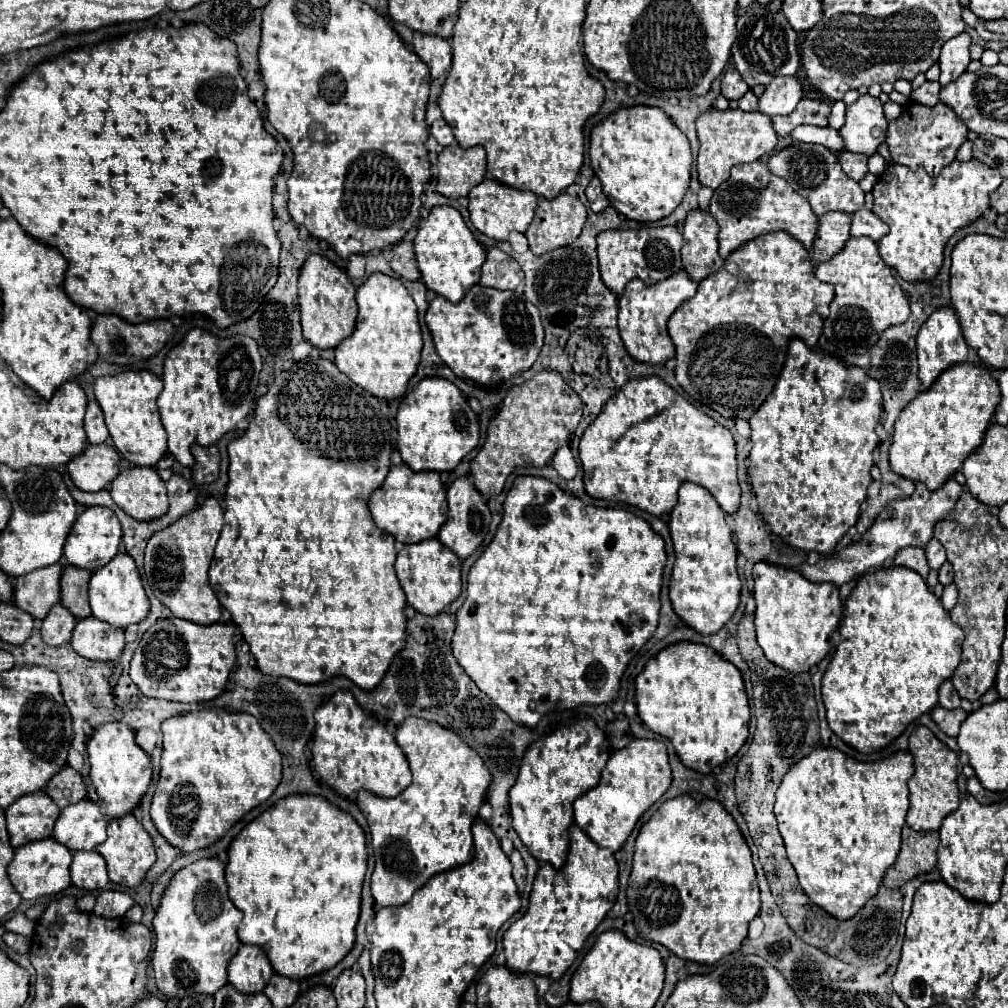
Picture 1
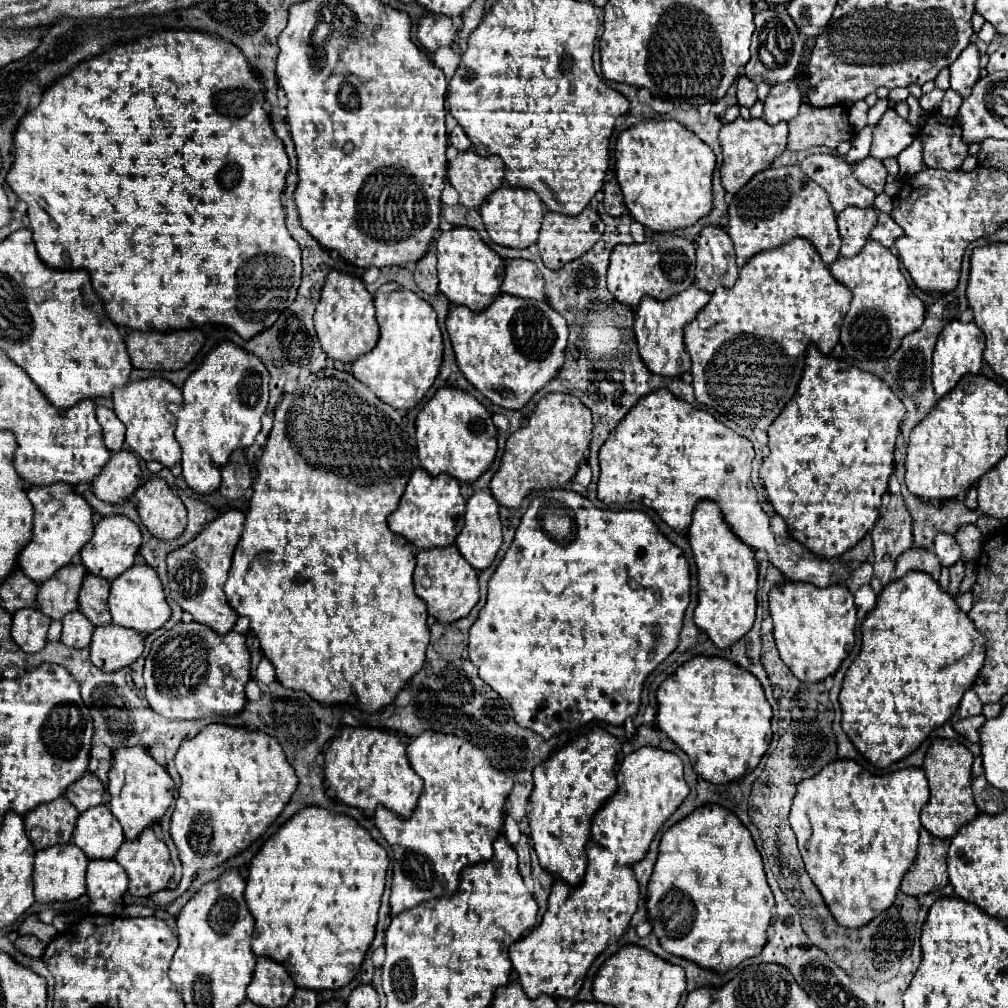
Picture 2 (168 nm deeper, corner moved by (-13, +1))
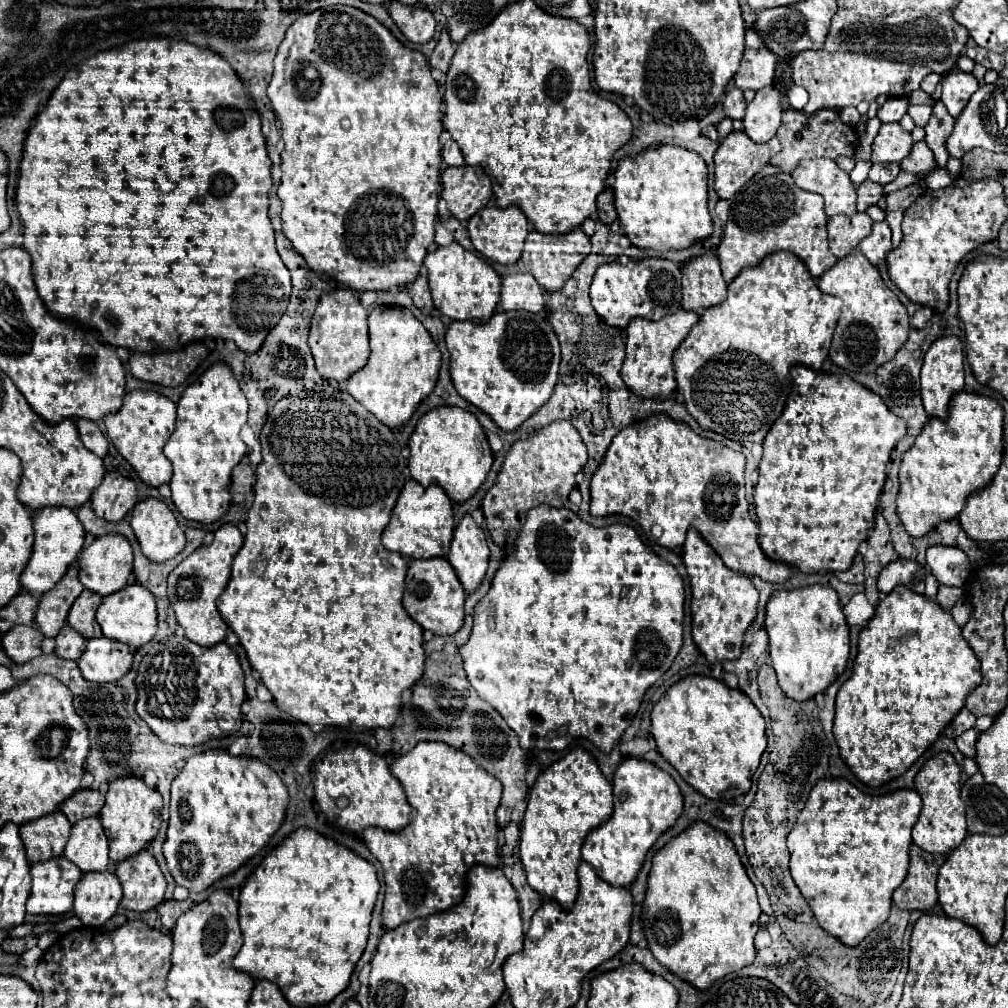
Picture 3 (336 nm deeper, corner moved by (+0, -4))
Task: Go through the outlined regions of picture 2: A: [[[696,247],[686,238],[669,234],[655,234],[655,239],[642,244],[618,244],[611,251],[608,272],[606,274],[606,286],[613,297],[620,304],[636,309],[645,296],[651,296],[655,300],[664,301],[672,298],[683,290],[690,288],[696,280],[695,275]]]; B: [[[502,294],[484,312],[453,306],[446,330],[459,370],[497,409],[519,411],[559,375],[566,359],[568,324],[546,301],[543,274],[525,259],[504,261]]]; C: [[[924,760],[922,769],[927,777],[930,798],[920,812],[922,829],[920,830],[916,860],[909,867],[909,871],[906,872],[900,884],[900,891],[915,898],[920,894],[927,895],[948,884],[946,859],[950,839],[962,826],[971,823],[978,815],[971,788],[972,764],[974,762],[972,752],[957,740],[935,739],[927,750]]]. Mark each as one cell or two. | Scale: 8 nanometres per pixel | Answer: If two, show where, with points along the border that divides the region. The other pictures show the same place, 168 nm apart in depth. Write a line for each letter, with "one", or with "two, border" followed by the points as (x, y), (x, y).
A: one
B: two, border (502, 293), (524, 298), (545, 301)
C: two, border (922, 828), (924, 827), (932, 835), (949, 839)

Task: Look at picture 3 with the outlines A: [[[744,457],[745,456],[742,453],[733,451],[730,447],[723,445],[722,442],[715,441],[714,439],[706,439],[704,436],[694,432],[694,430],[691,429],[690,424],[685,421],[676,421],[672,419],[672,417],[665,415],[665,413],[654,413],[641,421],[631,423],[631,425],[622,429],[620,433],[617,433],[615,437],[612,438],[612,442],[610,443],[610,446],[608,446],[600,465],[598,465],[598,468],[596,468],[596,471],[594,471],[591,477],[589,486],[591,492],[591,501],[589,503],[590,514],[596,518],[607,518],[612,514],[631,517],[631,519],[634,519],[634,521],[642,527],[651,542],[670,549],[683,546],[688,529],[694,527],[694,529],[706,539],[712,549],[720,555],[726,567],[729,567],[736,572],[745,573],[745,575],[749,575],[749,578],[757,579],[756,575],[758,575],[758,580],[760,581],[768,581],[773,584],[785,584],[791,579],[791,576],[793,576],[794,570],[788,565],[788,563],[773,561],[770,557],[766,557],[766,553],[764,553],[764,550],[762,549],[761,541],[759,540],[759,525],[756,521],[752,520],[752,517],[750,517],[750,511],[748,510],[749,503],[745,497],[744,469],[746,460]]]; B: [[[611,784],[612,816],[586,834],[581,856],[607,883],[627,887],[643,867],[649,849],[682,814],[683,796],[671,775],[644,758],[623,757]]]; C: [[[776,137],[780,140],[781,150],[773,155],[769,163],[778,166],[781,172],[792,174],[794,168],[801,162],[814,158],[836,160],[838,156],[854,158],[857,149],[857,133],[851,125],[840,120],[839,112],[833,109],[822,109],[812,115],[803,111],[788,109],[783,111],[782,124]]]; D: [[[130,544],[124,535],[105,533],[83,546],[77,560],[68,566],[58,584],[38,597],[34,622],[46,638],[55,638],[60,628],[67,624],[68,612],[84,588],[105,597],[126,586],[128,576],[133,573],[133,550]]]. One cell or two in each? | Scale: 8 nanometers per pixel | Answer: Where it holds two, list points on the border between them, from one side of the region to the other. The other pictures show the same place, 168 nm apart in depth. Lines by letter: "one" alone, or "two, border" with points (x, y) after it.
A: one
B: one
C: one
D: two, border (77, 560), (77, 578), (85, 587)

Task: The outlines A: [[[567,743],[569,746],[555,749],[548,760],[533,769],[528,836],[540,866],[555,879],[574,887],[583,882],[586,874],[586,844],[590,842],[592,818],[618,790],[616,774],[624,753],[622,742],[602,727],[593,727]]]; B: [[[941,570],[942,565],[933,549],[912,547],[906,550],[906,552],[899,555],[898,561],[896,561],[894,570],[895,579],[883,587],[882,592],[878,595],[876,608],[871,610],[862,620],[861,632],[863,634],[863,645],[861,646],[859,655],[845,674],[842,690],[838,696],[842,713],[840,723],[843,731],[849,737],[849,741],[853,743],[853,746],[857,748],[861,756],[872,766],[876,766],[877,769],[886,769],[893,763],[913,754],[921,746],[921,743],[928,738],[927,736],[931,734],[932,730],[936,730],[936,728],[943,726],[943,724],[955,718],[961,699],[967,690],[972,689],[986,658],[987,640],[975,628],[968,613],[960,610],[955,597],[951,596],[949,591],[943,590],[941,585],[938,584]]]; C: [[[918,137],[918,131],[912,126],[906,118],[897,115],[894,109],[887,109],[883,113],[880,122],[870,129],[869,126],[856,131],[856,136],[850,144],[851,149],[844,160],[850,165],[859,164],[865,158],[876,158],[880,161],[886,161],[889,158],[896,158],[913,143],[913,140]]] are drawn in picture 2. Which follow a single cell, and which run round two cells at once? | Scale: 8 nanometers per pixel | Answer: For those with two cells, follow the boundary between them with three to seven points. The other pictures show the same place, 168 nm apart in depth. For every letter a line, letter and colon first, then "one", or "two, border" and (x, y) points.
A: one
B: two, border (895, 578), (909, 571), (918, 570), (927, 573), (937, 581)
C: two, border (871, 128), (871, 145), (869, 149), (871, 156)

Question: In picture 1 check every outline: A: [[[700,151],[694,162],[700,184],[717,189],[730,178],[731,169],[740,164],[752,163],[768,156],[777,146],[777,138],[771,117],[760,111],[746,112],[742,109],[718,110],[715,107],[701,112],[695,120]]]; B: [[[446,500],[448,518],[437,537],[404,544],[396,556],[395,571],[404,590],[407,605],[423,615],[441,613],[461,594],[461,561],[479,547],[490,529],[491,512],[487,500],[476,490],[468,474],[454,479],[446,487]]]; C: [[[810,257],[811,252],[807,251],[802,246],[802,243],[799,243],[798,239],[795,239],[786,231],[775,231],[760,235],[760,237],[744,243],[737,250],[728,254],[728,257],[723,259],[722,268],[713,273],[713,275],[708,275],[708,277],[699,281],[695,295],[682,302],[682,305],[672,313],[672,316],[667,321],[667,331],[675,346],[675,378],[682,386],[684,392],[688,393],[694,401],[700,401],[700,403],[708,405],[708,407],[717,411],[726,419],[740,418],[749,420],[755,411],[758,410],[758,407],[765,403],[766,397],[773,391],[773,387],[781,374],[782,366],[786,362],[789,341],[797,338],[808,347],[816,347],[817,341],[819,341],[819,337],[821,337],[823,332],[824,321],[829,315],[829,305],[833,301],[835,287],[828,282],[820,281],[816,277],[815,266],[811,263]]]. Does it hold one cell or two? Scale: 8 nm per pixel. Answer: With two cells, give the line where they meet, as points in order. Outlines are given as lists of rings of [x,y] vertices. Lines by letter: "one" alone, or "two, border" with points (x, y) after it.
A: one
B: two, border (436, 538), (444, 543), (461, 560)
C: one

